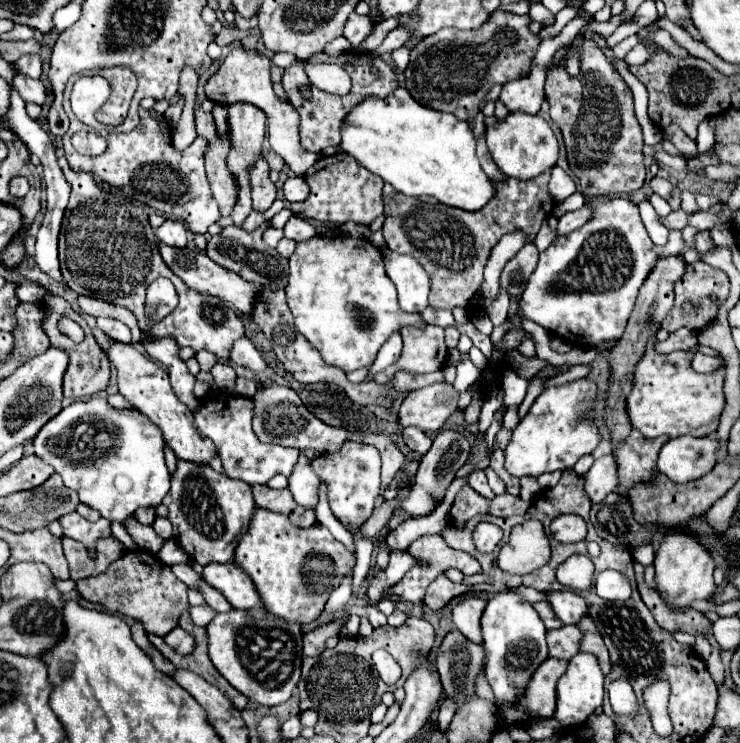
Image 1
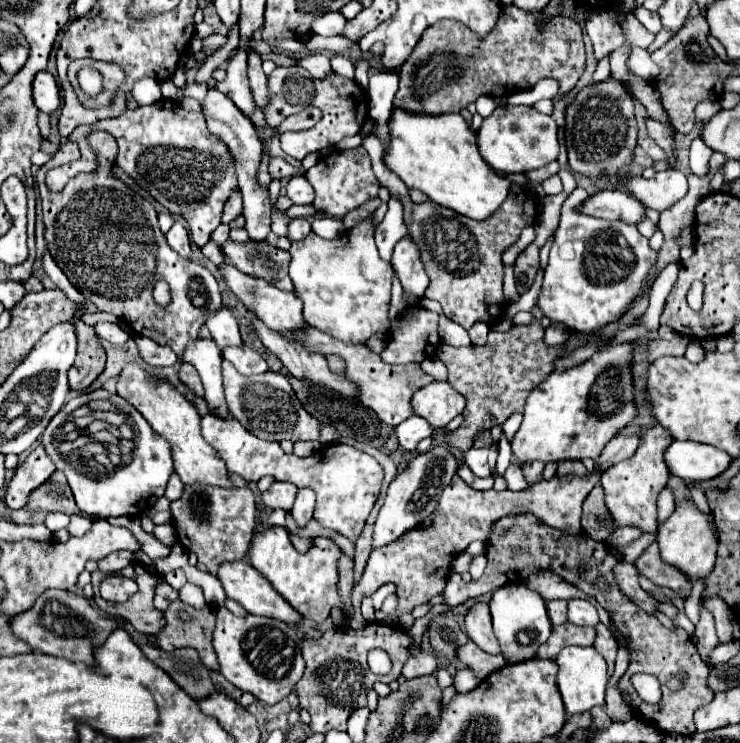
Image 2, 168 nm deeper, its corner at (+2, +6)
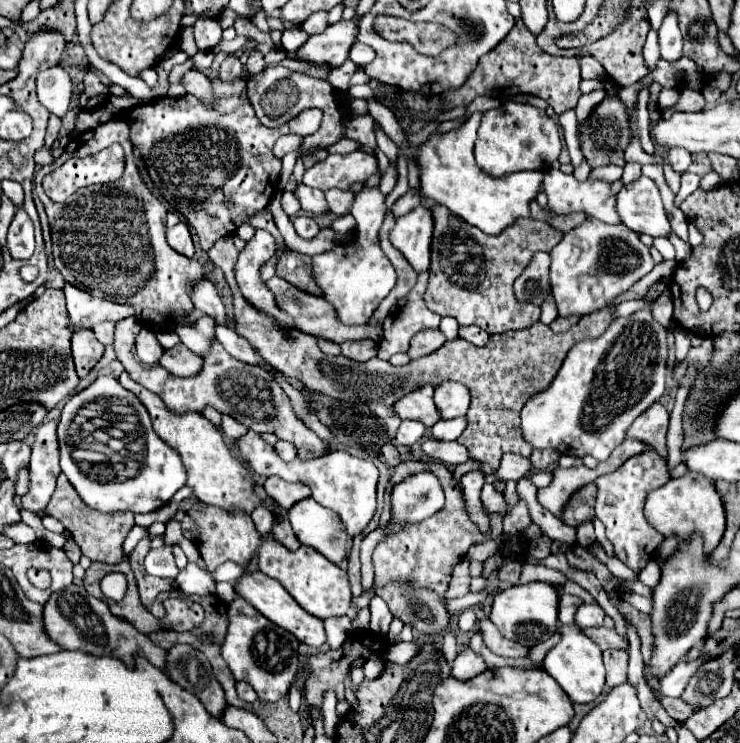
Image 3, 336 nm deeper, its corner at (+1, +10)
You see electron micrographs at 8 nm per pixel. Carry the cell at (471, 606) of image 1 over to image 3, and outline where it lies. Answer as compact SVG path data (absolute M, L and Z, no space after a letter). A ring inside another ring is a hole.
M489 618L479 620L479 632L483 636L485 646L497 654L497 656L509 656L509 658L523 658L527 654L527 646L519 644L519 642L511 642L507 638L503 638L499 634L499 630L493 626L493 622Z

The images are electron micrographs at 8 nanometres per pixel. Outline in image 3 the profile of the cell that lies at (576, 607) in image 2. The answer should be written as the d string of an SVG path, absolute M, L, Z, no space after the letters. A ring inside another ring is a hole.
M581 604L581 606L577 608L577 614L575 614L575 622L577 622L581 628L601 626L601 624L603 624L603 618L605 618L605 612L601 610L599 604Z

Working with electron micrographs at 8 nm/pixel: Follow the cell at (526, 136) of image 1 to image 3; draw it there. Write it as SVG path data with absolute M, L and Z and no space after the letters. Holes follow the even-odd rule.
M507 102L483 114L475 140L475 158L481 170L493 176L503 176L519 170L549 170L551 162L559 158L561 136L557 122L529 104Z

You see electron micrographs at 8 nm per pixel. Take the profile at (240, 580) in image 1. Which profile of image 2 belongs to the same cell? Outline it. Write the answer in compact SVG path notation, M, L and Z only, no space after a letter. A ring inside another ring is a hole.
M248 560L226 562L226 566L222 566L222 570L218 570L218 580L222 582L222 586L226 590L226 596L240 602L246 612L256 614L256 616L274 618L274 620L286 622L290 626L298 626L302 622L302 614L298 614Z

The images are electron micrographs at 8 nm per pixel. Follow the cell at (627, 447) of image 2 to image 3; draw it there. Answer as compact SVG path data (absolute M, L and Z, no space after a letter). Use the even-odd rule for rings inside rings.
M655 402L649 410L645 410L645 414L641 414L631 424L625 438L635 438L637 442L655 448L663 458L667 458L667 450L665 450L667 426L669 426L669 414L659 402Z

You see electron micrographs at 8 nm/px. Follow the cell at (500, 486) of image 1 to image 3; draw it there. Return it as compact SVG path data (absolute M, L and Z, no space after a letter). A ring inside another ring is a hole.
M425 440L422 444L422 449L425 454L429 454L431 458L437 458L445 464L463 464L467 462L471 456L469 456L469 450L457 442L439 442L439 440Z

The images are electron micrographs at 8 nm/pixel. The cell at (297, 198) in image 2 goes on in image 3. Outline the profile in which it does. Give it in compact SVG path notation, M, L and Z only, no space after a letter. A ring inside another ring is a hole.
M297 184L295 188L295 196L301 202L301 208L305 212L313 212L313 214L323 214L327 212L327 202L325 202L325 194L321 190Z

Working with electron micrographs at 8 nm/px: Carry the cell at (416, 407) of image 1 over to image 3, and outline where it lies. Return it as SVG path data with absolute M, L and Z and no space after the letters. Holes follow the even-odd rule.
M453 380L441 382L435 388L433 402L435 402L441 418L445 418L445 420L465 416L465 412L469 408L469 390L461 382L453 382Z

